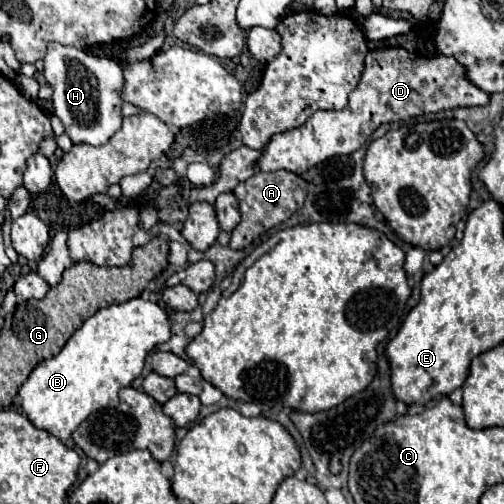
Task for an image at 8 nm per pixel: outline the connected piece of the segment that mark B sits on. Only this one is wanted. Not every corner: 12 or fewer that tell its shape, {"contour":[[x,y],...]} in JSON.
{"contour":[[136,297],[84,321],[20,387],[34,427],[70,443],[116,407],[168,339]]}

